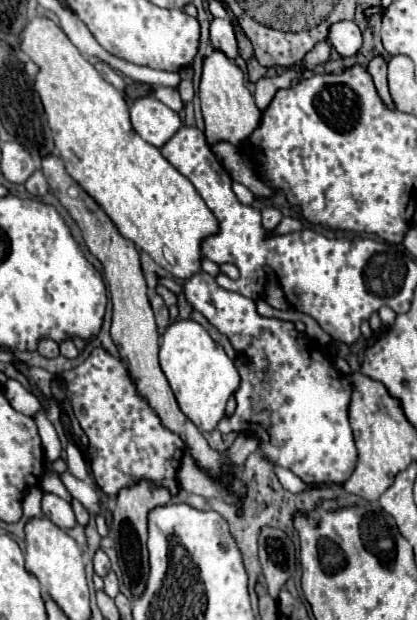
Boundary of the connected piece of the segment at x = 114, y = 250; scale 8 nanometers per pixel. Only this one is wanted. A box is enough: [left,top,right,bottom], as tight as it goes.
[41,153,261,475]

